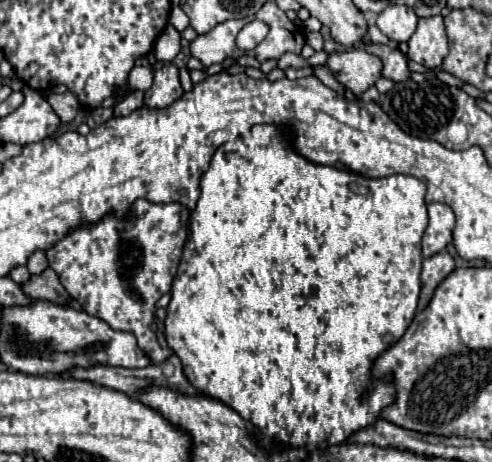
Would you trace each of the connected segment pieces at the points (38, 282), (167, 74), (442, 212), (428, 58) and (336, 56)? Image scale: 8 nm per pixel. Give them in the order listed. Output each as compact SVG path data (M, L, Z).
M50 267L44 269L40 275L30 275L28 283L22 283L22 291L32 299L48 299L60 305L68 303L68 293Z
M164 65L154 71L154 83L148 91L144 91L144 105L152 109L164 109L180 99L182 93L178 69L174 65Z
M430 203L428 217L430 223L422 237L424 257L432 257L444 251L446 245L452 241L452 229L454 229L454 213L446 203Z
M440 15L420 19L418 29L408 41L408 57L426 69L436 69L448 55L448 39L444 19Z
M344 49L332 51L326 67L346 89L360 95L380 79L382 61L364 49Z

